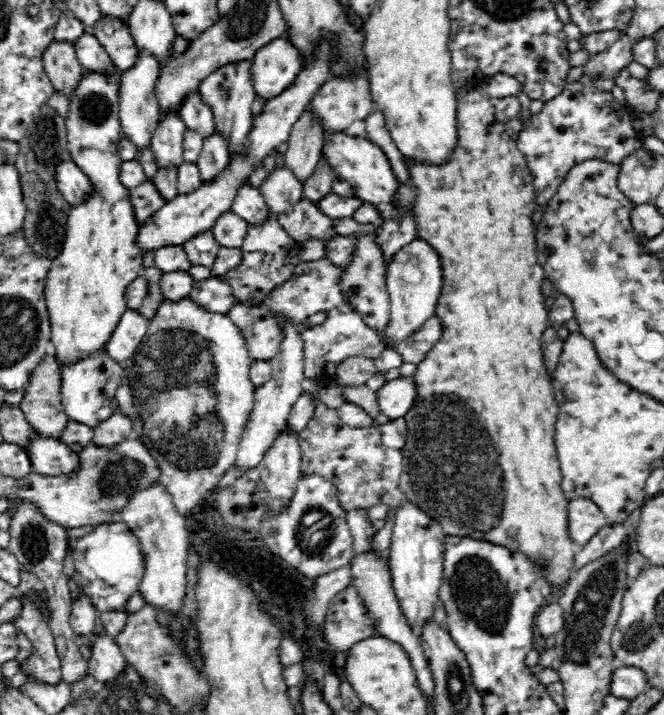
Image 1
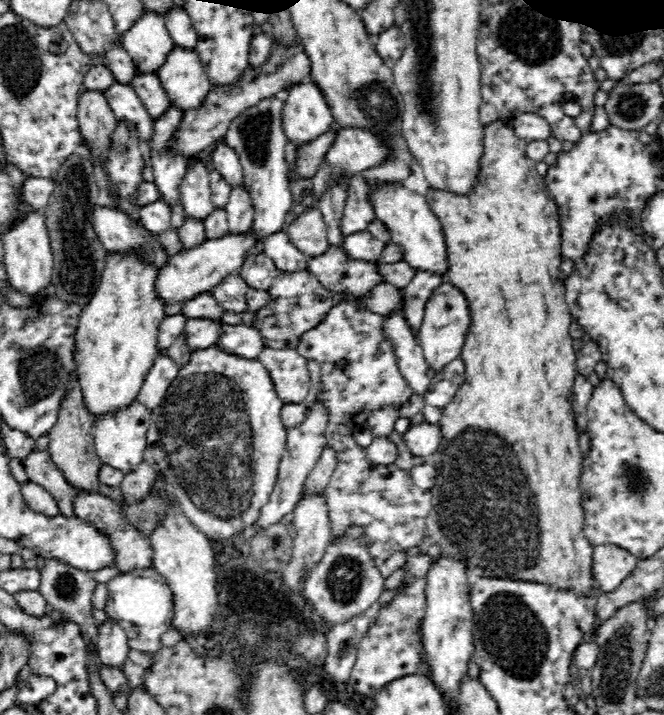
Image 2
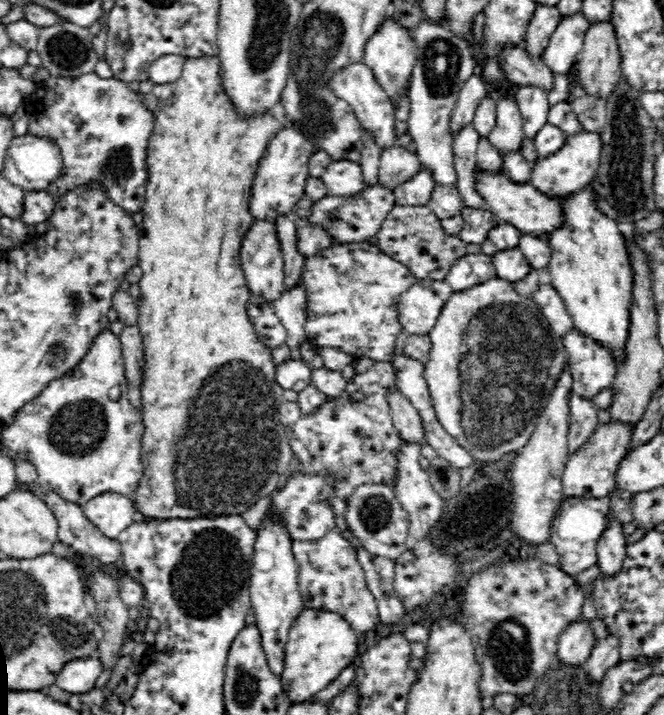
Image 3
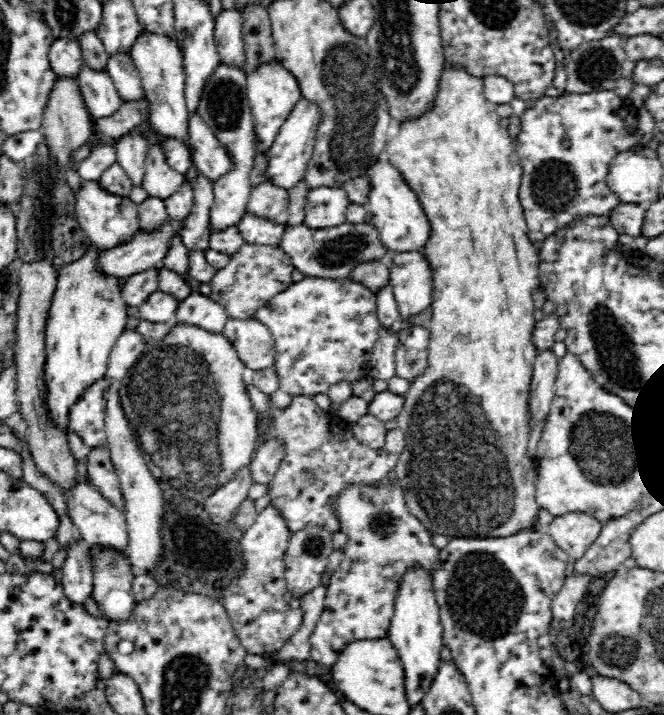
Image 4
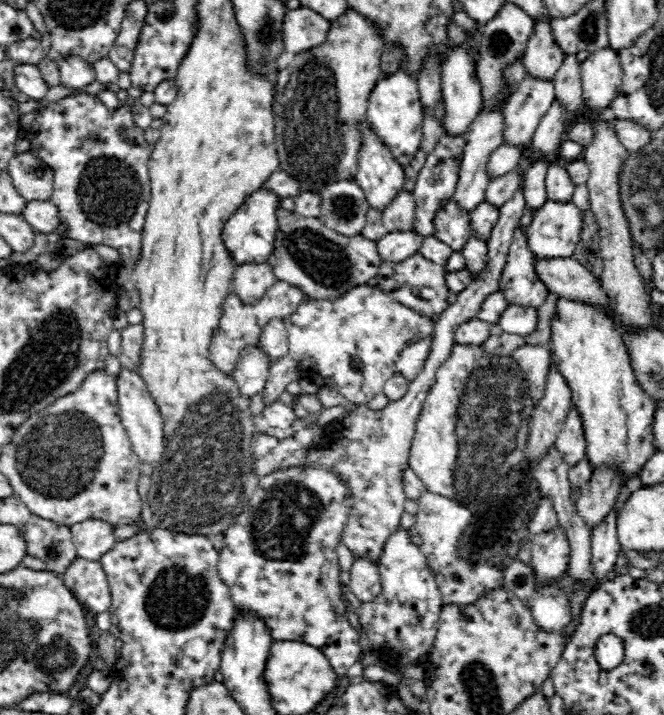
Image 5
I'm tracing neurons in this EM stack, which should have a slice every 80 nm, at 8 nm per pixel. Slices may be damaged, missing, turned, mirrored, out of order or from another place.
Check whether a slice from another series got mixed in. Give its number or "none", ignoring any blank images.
none

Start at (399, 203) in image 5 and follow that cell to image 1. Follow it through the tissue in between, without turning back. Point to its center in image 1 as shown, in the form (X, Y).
(282, 190)

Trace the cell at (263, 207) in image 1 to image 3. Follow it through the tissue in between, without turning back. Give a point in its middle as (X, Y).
(416, 193)

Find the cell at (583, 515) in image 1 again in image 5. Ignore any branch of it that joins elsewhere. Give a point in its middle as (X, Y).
(91, 539)

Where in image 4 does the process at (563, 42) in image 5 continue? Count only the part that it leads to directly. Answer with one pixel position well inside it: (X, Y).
(70, 14)

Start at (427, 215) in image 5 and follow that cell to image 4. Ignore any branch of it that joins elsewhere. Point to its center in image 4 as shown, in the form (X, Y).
(212, 158)

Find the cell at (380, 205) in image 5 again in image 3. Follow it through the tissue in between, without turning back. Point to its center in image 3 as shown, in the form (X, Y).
(374, 112)

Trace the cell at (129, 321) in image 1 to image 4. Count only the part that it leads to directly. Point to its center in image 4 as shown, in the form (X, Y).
(129, 348)

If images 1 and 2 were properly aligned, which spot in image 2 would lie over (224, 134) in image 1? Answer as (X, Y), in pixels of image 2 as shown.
(255, 174)

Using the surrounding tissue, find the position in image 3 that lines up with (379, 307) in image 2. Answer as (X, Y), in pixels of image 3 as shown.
(326, 239)

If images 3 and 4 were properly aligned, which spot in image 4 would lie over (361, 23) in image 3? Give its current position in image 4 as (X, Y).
(302, 53)

